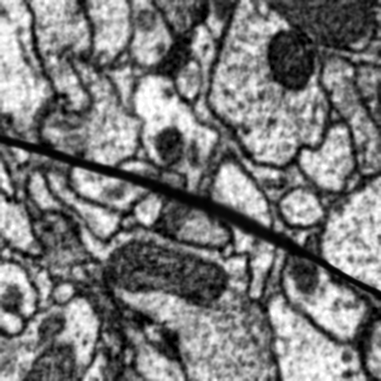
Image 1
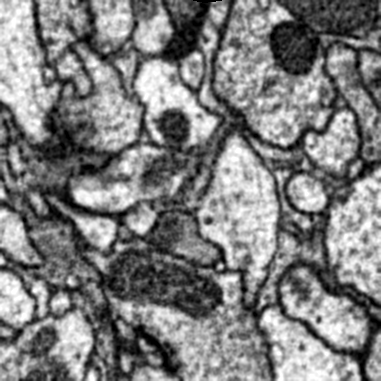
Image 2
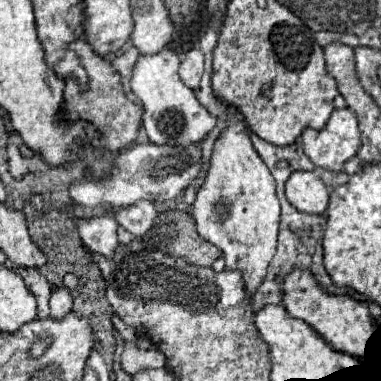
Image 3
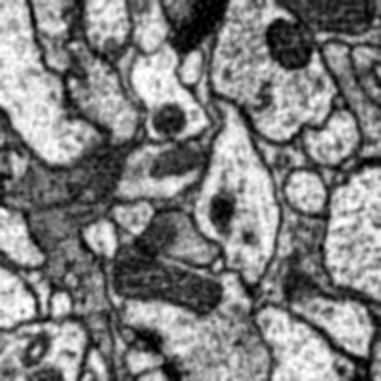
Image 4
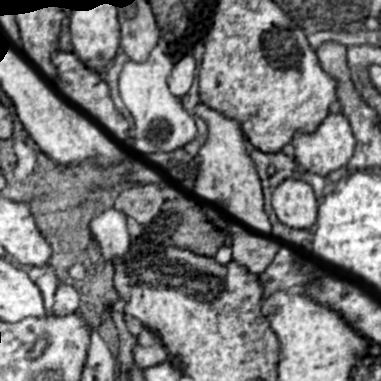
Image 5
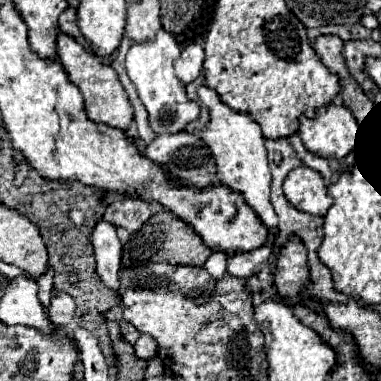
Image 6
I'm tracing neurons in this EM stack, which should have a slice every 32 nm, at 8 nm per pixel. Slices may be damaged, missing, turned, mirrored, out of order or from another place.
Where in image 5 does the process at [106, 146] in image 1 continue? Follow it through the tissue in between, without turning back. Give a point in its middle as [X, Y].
[88, 97]

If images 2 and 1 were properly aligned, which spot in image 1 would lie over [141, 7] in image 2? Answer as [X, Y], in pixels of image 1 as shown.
[137, 17]

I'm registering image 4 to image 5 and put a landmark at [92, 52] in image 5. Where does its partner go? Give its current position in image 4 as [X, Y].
[102, 40]

